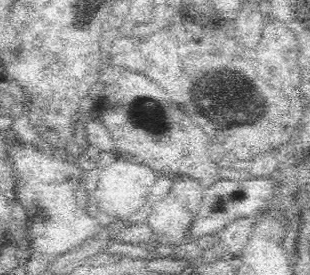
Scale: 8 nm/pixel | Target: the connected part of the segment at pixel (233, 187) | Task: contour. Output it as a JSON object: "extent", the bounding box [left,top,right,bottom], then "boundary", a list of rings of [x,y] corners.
{"extent":[189,178,273,243],"boundary":[[[251,178],[251,180],[243,182],[243,184],[231,182],[229,188],[225,188],[225,180],[217,180],[213,186],[209,186],[207,190],[204,190],[199,210],[196,212],[193,226],[189,230],[189,240],[200,243],[200,241],[208,238],[213,241],[216,232],[220,231],[228,222],[239,218],[239,216],[253,214],[257,208],[263,206],[263,200],[267,200],[272,193],[273,186],[263,178],[259,178],[259,180]]]}

